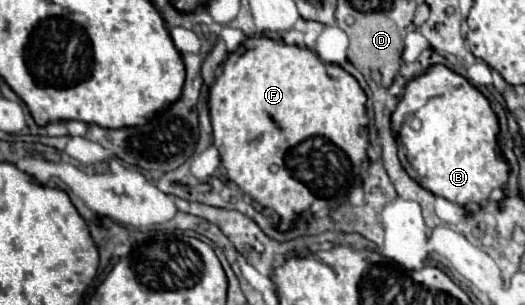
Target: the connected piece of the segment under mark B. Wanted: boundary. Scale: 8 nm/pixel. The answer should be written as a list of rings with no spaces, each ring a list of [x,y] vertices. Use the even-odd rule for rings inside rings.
[[[431,65],[425,75],[407,83],[401,101],[411,111],[399,131],[405,171],[411,179],[461,207],[471,201],[481,205],[491,191],[505,189],[509,163],[499,147],[499,119],[485,95],[465,77],[445,65]]]

